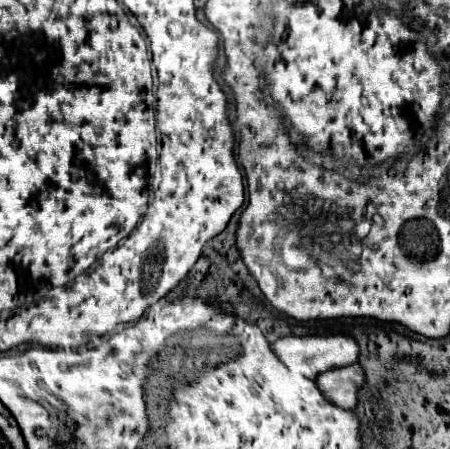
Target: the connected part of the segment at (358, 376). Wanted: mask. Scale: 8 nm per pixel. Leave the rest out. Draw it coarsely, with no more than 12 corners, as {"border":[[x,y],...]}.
{"border":[[361,365],[329,369],[319,389],[337,407],[353,409],[365,383]]}

